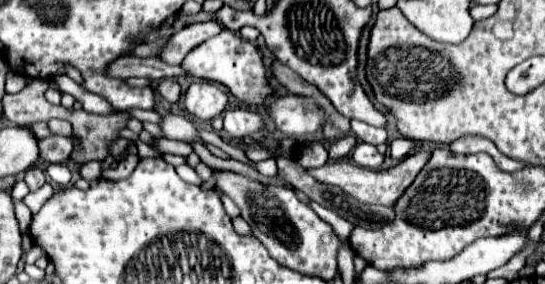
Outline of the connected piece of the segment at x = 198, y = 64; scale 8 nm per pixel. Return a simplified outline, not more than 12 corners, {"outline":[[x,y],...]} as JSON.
{"outline":[[222,30],[184,58],[244,104],[274,94],[254,44]]}

